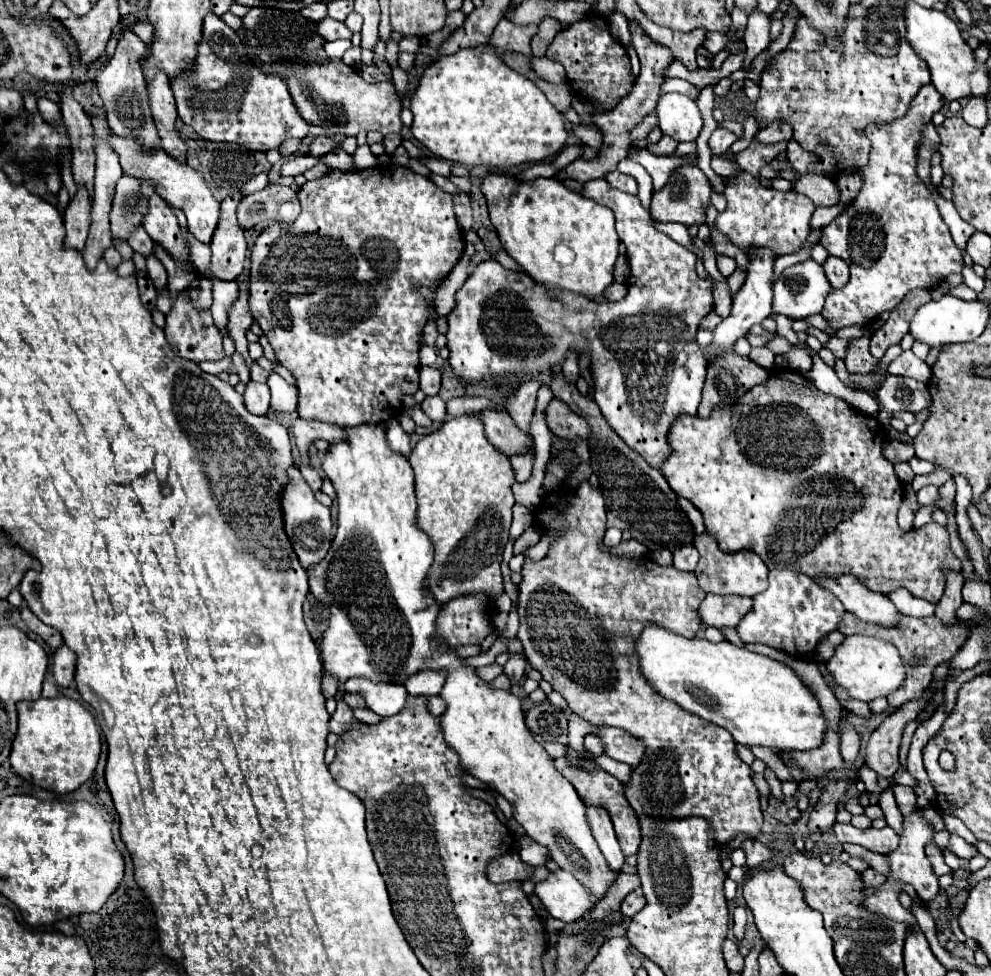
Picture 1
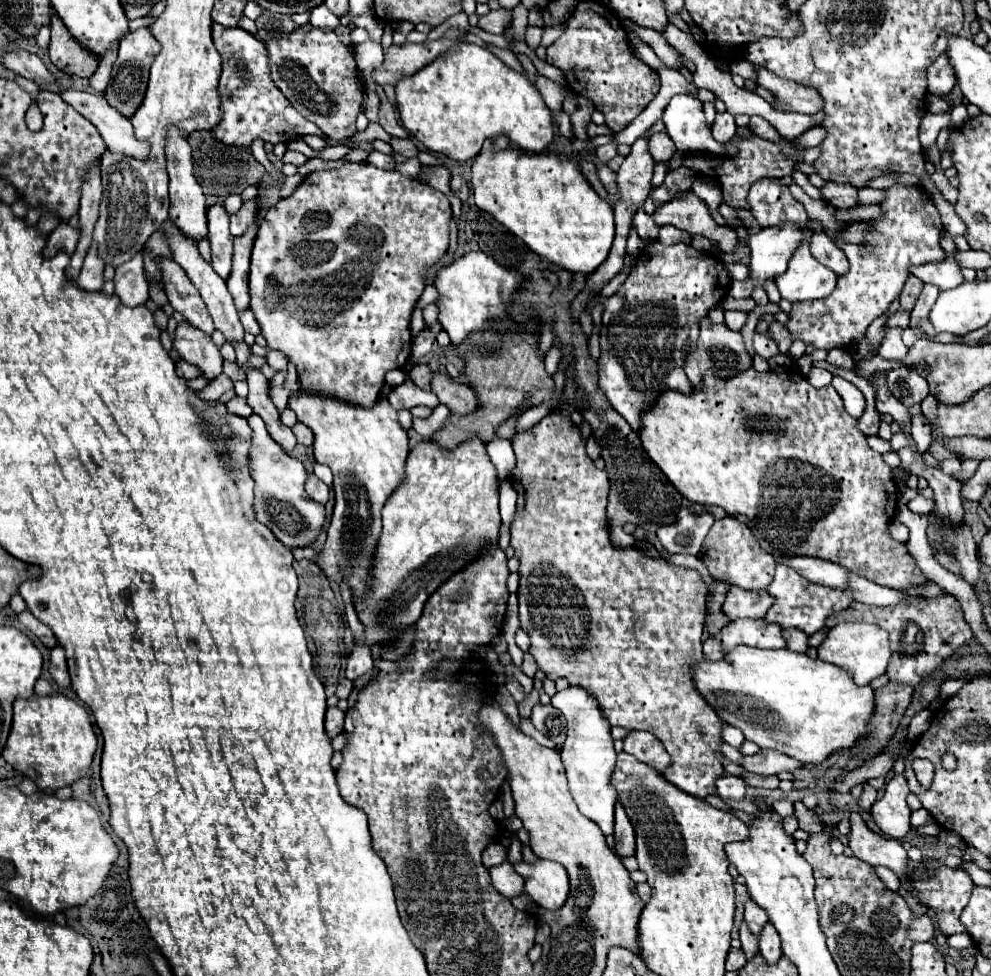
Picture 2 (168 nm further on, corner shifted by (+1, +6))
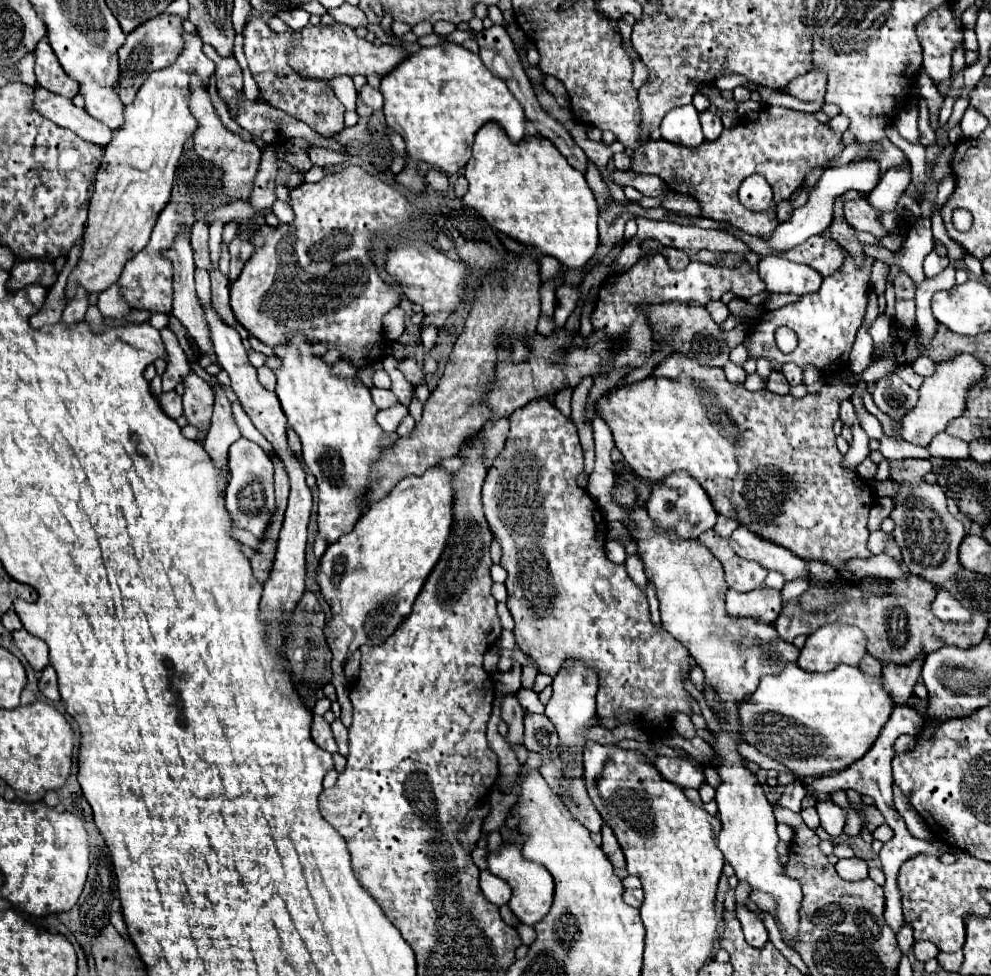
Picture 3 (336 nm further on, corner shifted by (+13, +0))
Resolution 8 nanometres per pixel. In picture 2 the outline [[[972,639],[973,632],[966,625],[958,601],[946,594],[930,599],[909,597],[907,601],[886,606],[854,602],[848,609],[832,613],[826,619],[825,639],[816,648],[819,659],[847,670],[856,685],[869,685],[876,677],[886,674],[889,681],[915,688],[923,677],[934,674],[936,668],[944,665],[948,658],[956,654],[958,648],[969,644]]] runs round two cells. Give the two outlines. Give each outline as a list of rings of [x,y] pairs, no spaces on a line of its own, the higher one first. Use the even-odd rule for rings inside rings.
[[[948,594],[930,599],[909,597],[907,601],[886,606],[854,602],[848,609],[832,613],[826,619],[826,629],[839,622],[872,623],[887,631],[892,655],[886,675],[889,681],[914,688],[923,677],[934,674],[936,668],[944,665],[948,658],[956,654],[958,648],[964,647],[973,639],[973,632],[966,625],[958,601]]]
[[[865,622],[837,623],[826,629],[823,643],[816,648],[819,659],[847,670],[856,685],[869,685],[876,677],[886,674],[892,655],[887,631],[879,625]]]

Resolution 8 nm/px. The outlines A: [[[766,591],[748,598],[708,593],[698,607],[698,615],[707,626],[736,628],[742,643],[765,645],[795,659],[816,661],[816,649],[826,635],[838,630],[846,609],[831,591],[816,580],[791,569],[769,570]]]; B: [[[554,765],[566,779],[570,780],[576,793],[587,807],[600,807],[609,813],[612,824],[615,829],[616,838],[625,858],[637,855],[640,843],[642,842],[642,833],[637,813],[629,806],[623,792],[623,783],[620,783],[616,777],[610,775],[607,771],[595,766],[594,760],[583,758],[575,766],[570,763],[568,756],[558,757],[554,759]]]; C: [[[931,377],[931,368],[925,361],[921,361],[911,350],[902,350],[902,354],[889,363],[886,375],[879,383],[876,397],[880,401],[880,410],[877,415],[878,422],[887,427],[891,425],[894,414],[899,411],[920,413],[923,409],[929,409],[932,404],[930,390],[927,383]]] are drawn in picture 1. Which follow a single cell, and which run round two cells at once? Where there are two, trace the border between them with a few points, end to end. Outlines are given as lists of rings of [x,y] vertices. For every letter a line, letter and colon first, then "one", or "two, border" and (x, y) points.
A: two, border (752, 598), (750, 609), (737, 622), (735, 627)
B: one
C: two, border (886, 374), (911, 377), (926, 384)

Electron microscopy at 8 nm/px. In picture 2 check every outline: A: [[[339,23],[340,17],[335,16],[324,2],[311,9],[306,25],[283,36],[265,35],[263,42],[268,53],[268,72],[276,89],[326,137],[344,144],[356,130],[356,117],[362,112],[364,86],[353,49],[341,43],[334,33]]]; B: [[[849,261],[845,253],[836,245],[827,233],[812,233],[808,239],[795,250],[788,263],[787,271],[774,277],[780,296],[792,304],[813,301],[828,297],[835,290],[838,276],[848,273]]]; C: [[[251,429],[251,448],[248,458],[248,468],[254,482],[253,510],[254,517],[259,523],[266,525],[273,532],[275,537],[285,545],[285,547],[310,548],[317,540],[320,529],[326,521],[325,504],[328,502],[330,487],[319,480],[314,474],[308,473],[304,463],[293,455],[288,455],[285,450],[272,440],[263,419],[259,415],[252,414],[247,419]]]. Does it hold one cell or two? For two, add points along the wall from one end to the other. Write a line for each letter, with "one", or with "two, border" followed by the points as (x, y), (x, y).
A: two, border (309, 22), (317, 27), (327, 26), (333, 30)
B: two, border (808, 237), (810, 252), (837, 276)
C: two, border (309, 473), (303, 482), (303, 488), (312, 500), (323, 506)

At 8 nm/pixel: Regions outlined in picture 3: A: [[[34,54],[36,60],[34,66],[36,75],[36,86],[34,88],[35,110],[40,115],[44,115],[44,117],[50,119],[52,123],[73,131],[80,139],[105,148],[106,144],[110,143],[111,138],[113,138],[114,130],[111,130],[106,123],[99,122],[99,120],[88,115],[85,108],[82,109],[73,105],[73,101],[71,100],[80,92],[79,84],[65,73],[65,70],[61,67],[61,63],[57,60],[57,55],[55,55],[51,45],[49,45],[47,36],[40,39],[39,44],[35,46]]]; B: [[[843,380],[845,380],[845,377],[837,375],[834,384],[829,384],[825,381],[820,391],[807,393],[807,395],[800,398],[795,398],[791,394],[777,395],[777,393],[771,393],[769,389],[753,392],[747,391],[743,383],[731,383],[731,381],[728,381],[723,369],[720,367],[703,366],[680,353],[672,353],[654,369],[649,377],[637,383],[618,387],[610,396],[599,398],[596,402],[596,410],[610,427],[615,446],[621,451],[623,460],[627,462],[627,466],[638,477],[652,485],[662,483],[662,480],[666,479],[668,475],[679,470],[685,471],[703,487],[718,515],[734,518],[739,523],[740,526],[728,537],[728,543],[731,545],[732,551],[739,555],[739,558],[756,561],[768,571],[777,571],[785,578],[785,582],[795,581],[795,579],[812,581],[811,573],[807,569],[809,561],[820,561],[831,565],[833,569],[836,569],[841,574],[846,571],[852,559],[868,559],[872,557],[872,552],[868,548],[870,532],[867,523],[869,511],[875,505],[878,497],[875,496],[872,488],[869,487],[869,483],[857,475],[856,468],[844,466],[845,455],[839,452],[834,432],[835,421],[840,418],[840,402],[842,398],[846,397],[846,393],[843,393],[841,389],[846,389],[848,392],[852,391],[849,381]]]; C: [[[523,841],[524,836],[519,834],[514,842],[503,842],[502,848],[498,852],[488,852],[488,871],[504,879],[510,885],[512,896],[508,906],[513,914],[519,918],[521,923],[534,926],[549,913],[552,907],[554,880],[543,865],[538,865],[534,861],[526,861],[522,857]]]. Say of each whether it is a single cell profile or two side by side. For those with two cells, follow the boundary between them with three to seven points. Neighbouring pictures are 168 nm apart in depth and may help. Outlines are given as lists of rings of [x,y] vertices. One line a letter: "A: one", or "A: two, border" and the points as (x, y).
A: two, border (36, 86), (42, 86), (70, 100)
B: two, border (740, 526), (746, 526), (764, 540), (784, 546), (793, 554), (808, 561)
C: one

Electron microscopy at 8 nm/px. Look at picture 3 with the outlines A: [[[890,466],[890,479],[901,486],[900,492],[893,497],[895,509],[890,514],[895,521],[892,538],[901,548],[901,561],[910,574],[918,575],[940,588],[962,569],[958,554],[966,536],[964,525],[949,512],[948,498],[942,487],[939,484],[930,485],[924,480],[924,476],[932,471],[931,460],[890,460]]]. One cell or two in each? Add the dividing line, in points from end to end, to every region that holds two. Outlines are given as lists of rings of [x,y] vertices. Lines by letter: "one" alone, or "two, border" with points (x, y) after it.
A: one

